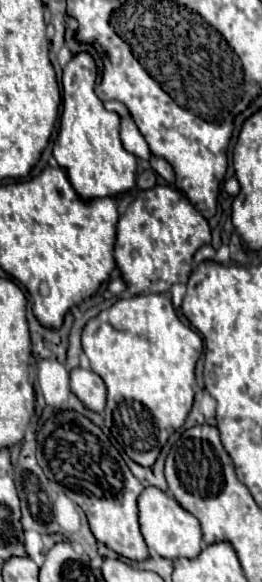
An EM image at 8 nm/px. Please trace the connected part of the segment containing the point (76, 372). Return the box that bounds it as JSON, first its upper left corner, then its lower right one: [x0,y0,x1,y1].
[70,369,106,413]

